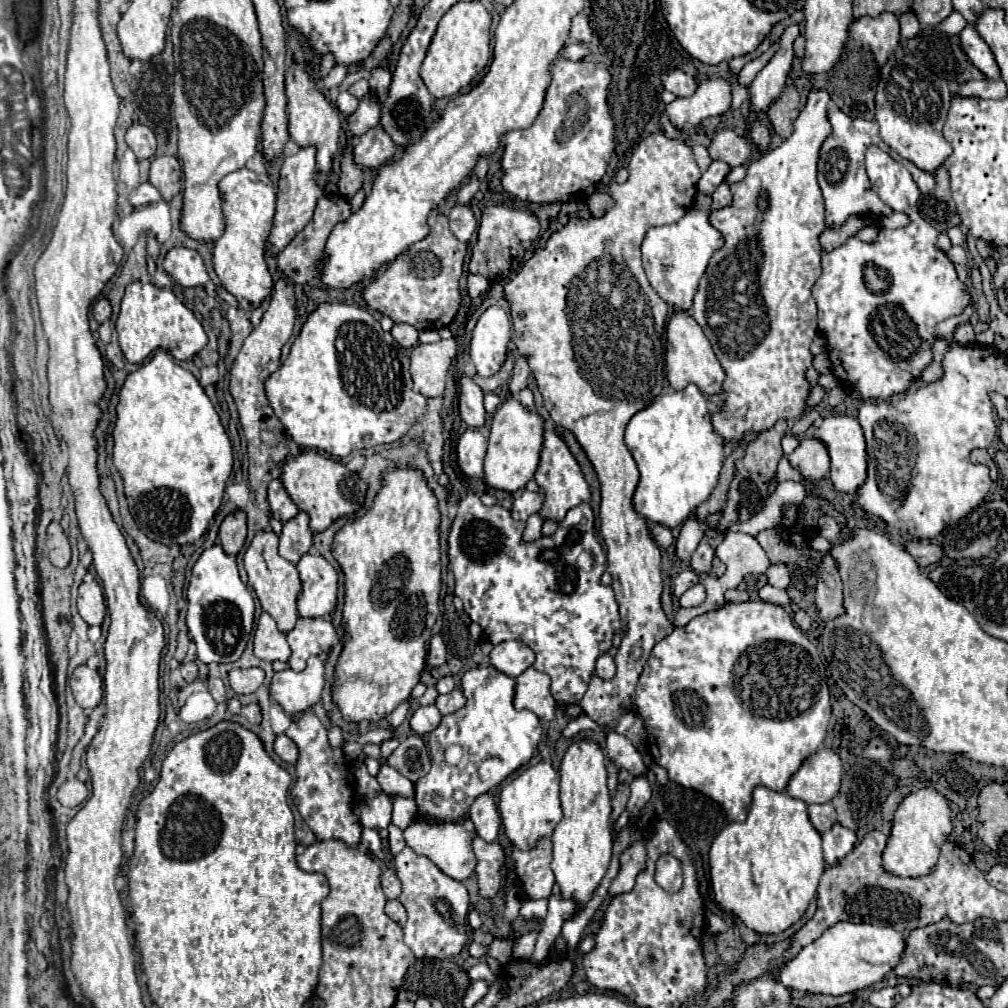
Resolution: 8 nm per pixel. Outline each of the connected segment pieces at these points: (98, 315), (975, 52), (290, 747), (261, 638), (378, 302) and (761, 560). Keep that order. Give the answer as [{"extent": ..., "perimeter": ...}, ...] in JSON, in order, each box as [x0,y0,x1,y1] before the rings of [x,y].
[{"extent":[92,299,112,323],"perimeter":[[[100,299],[100,301],[94,305],[94,311],[92,311],[92,315],[94,315],[94,319],[96,319],[98,323],[104,323],[104,321],[108,321],[108,319],[110,319],[110,315],[112,315],[110,301],[108,301],[108,299]]]},{"extent":[960,25,1000,79],"perimeter":[[[968,25],[960,33],[960,45],[962,45],[964,53],[968,55],[968,59],[974,63],[974,67],[978,67],[988,79],[1000,79],[1000,67],[998,67],[992,51],[974,27]]]},{"extent":[274,735,298,763],"perimeter":[[[278,735],[276,737],[276,743],[274,743],[274,751],[276,755],[286,761],[286,763],[296,763],[298,761],[298,749],[296,749],[296,743],[286,737],[286,735]]]},{"extent":[254,613,292,663],"perimeter":[[[262,613],[254,633],[254,655],[264,661],[288,663],[290,653],[292,651],[290,651],[286,635],[278,631],[276,621],[268,613]]]},{"extent":[364,213,468,329],"perimeter":[[[430,213],[428,225],[430,235],[410,245],[384,271],[380,271],[364,289],[364,299],[368,307],[388,315],[394,323],[408,323],[416,329],[442,329],[452,323],[462,307],[460,277],[468,245],[450,233],[446,215]]]},{"extent":[674,533,770,627],"perimeter":[[[728,533],[724,537],[724,541],[716,547],[716,555],[718,555],[718,559],[722,563],[726,563],[726,573],[722,577],[718,577],[718,579],[704,579],[702,581],[702,585],[706,589],[706,601],[702,605],[698,605],[698,607],[692,607],[692,609],[680,609],[676,613],[676,617],[674,617],[674,625],[676,627],[686,625],[688,621],[692,621],[694,617],[698,617],[698,615],[702,615],[706,611],[722,607],[724,605],[724,593],[728,589],[736,589],[738,583],[744,579],[744,575],[748,575],[748,573],[756,573],[758,575],[758,573],[764,573],[770,567],[770,561],[768,561],[764,549],[760,545],[756,545],[756,539],[752,535],[746,535],[746,533]]]}]

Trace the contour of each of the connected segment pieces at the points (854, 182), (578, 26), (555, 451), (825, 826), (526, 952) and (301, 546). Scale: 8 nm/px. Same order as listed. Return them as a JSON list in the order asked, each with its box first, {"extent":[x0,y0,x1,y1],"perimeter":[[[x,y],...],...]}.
[{"extent":[818,107,934,227],"perimeter":[[[830,107],[828,109],[828,119],[832,125],[832,133],[826,137],[826,141],[822,143],[820,149],[820,161],[818,161],[818,183],[820,189],[824,193],[824,203],[826,203],[826,225],[830,227],[838,227],[846,221],[848,215],[878,215],[884,217],[888,215],[892,209],[888,205],[884,205],[884,201],[880,201],[880,197],[872,191],[868,175],[862,167],[864,161],[864,153],[870,145],[878,145],[880,149],[888,151],[894,159],[898,159],[914,177],[916,185],[920,187],[922,193],[930,193],[934,189],[934,175],[918,169],[914,163],[902,159],[896,151],[892,151],[878,135],[878,123],[876,121],[866,121],[866,119],[854,119],[848,117],[844,111],[840,111],[838,107]]]},{"extent":[570,13,592,43],"perimeter":[[[578,13],[578,15],[572,19],[570,35],[572,35],[574,39],[578,39],[580,43],[588,43],[588,41],[590,41],[592,29],[590,29],[590,25],[588,25],[588,19],[586,19],[582,13]]]},{"extent":[534,431,590,521],"perimeter":[[[554,431],[544,433],[544,447],[542,447],[542,455],[540,455],[540,467],[534,475],[534,479],[540,485],[540,489],[544,491],[544,505],[540,509],[544,519],[562,521],[564,515],[568,513],[568,509],[590,501],[590,487],[584,479],[584,473],[582,473],[578,461],[572,457],[566,443]]]},{"extent":[808,803,836,833],"perimeter":[[[822,803],[822,805],[808,805],[808,815],[810,815],[810,821],[812,825],[824,833],[828,831],[834,823],[836,823],[836,809],[832,807],[832,803]]]},{"extent":[514,931,538,959],"perimeter":[[[532,931],[532,933],[526,933],[522,937],[516,937],[514,939],[514,959],[528,959],[534,951],[534,945],[536,945],[536,939],[538,939],[538,931]]]},{"extent":[280,511,314,565],"perimeter":[[[300,511],[294,519],[284,523],[280,535],[280,555],[296,565],[296,561],[300,561],[300,557],[310,551],[312,539],[314,535],[308,527],[308,513]]]}]

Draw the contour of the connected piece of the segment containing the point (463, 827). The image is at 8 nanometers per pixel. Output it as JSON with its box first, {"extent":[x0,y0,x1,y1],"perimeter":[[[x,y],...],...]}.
{"extent":[404,813,478,881],"perimeter":[[[418,813],[418,819],[414,819],[406,829],[404,829],[404,839],[406,845],[420,855],[426,855],[432,863],[440,867],[442,873],[456,881],[464,881],[474,873],[476,867],[476,857],[472,853],[472,837],[478,837],[472,819],[464,815],[460,821],[430,821],[424,815]]]}

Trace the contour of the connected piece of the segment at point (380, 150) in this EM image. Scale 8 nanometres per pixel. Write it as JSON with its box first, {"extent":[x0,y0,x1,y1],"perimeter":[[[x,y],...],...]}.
{"extent":[354,125,396,169],"perimeter":[[[376,125],[376,127],[368,129],[368,133],[360,135],[360,143],[354,145],[354,161],[360,167],[378,169],[394,155],[396,155],[396,145],[388,137],[388,133],[384,133],[384,129],[380,129],[380,125]]]}

